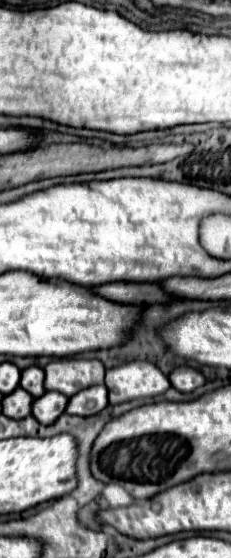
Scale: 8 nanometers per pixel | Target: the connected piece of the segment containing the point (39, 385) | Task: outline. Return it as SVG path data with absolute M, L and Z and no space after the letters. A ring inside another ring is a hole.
M30 366L26 370L22 370L22 378L20 378L20 386L30 392L34 398L40 398L46 390L44 390L44 370L38 366Z

